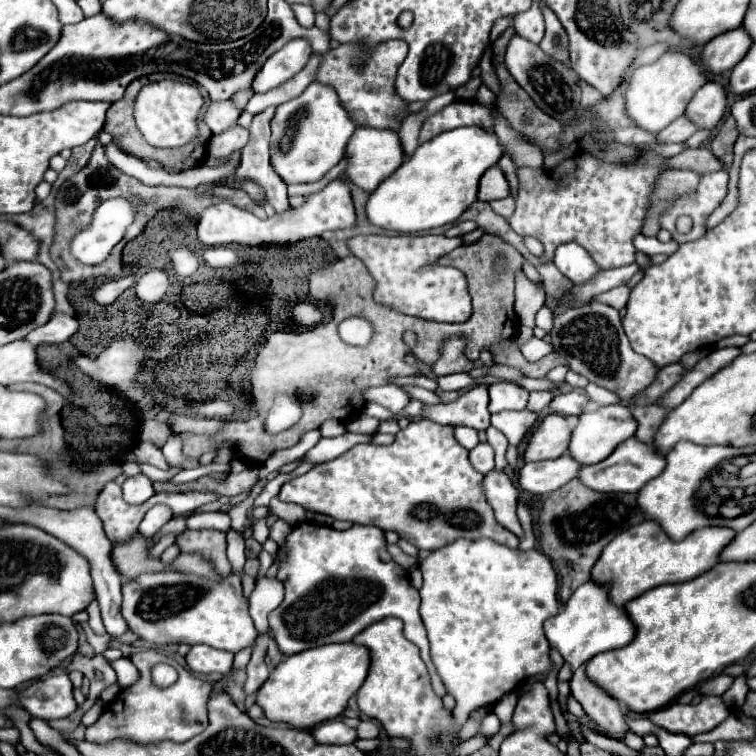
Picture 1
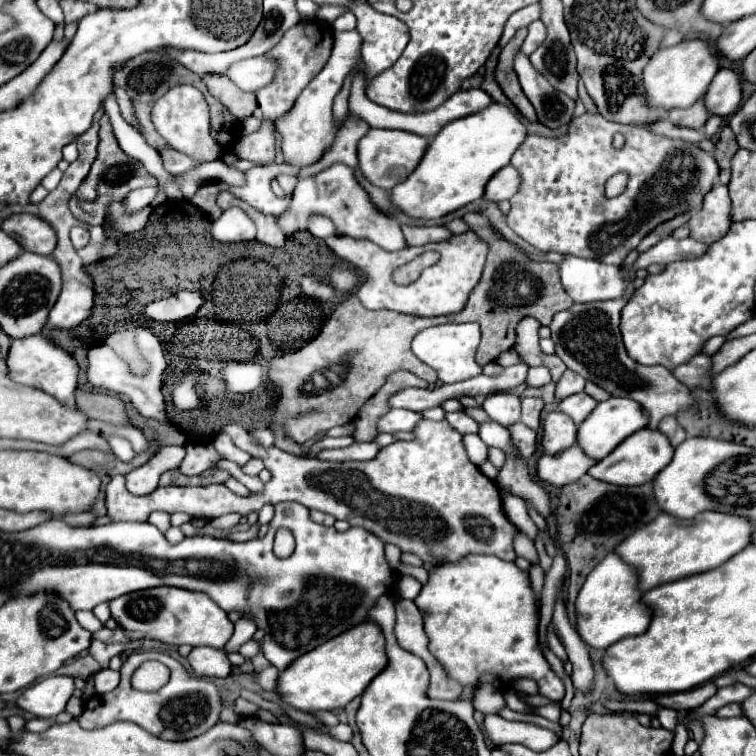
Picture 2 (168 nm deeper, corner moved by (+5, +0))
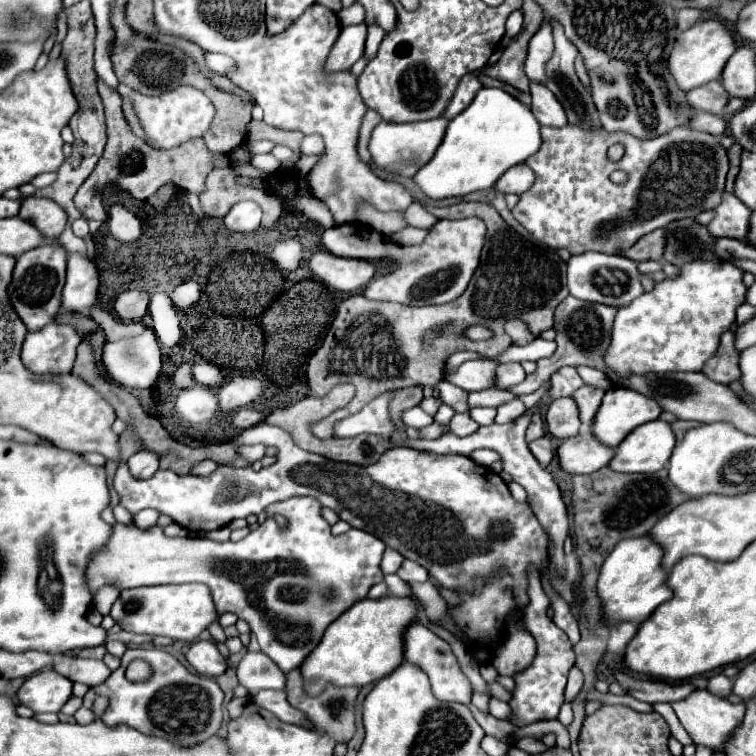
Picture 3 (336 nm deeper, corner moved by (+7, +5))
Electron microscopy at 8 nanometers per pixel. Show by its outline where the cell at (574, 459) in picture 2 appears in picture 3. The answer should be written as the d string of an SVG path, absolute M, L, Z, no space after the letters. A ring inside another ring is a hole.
M578 433L558 449L560 467L572 475L586 475L606 467L616 455L614 447L600 443L592 433Z

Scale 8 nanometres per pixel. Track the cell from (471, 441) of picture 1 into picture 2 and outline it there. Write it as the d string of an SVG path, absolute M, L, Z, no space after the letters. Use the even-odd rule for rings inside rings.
M466 434L464 436L464 448L468 452L468 458L478 466L488 458L488 446L480 440L478 434Z

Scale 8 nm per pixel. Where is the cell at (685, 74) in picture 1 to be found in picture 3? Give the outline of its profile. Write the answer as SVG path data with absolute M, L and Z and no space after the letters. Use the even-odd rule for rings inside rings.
M704 19L678 35L674 49L670 53L670 59L668 59L668 69L674 75L680 89L690 91L704 83L720 79L726 61L732 57L736 49L738 45L736 45L734 33L722 19Z

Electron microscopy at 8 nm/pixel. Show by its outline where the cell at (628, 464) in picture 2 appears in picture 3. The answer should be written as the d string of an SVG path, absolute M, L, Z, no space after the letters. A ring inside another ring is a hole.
M656 419L636 427L618 447L610 469L618 473L656 473L668 465L676 437L670 423Z

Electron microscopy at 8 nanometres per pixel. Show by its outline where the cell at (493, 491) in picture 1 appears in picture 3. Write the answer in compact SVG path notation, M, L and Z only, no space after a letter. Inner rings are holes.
M534 569L530 571L528 595L530 595L530 603L524 609L522 625L536 639L536 657L524 671L514 675L516 687L512 691L512 699L508 703L512 709L512 715L508 717L508 721L516 727L524 727L524 725L530 725L530 723L542 721L542 719L556 719L556 715L564 703L566 677L568 677L570 667L574 665L572 643L570 643L568 635L562 629L558 629L554 625L554 621L546 615L546 609L550 607L550 599L548 599L548 595L544 595L540 577Z

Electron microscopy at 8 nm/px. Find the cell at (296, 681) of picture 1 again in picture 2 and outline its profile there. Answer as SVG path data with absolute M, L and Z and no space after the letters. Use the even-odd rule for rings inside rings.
M362 622L350 632L338 634L334 640L302 654L278 676L276 692L284 704L314 714L320 710L344 708L350 700L360 696L370 680L386 666L384 634L374 622Z

